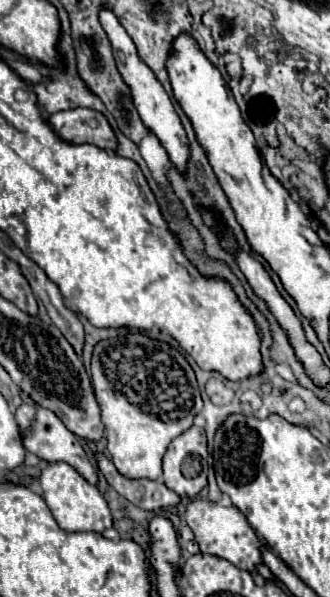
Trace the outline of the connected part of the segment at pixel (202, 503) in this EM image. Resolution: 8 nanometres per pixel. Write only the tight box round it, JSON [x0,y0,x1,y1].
[184,500,264,572]

